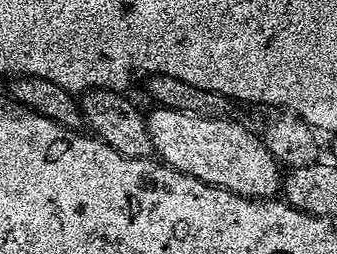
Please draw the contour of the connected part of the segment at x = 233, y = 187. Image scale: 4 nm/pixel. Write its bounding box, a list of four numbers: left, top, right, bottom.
[146,108,281,200]

